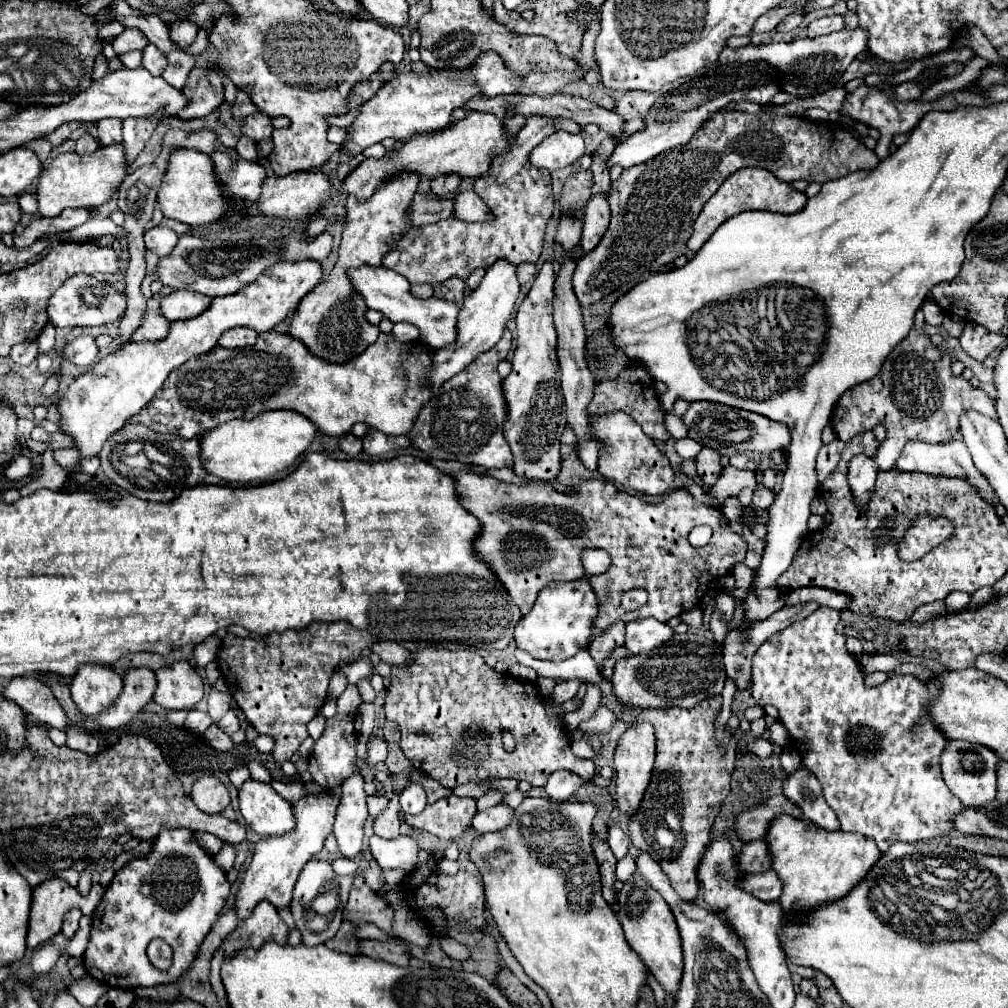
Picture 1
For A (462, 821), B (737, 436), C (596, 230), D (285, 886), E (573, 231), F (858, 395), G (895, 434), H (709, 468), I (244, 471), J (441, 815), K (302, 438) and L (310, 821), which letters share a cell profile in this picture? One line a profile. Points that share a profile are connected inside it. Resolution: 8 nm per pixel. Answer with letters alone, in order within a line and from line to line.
A J
B
C
D L
E
F G
H
I K

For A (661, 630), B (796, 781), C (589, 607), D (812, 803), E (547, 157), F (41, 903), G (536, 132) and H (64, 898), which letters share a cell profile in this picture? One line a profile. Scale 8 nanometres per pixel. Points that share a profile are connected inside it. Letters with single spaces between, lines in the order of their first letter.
A
B D
C
E
F H
G

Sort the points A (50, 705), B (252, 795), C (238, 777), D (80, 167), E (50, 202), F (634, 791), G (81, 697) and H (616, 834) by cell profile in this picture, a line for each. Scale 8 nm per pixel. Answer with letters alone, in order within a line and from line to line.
A
B
C
D E
F
G
H

